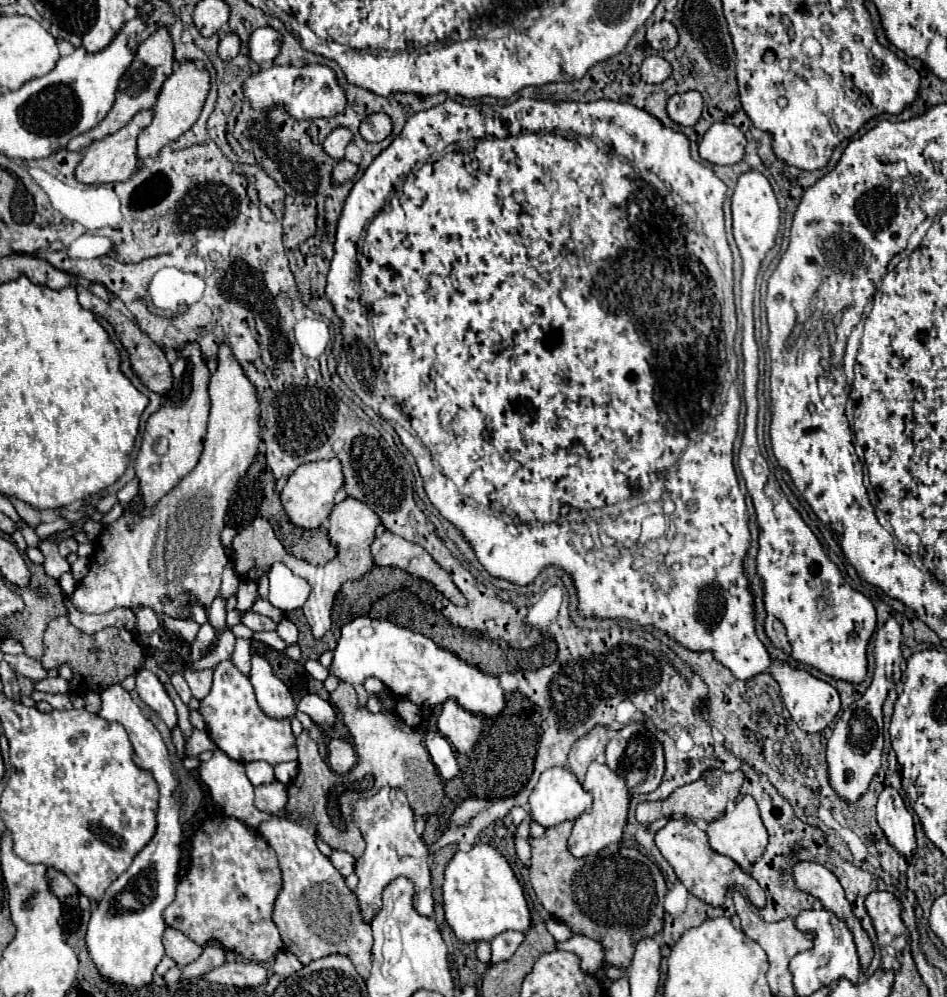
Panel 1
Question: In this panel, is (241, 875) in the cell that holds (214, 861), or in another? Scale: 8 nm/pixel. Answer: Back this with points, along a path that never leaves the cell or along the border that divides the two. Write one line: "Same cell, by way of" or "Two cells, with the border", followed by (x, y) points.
Same cell, by way of (238, 871)

